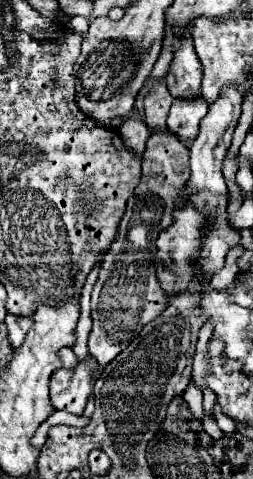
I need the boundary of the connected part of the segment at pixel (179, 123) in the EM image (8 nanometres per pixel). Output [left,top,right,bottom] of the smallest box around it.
[168,97,208,143]

